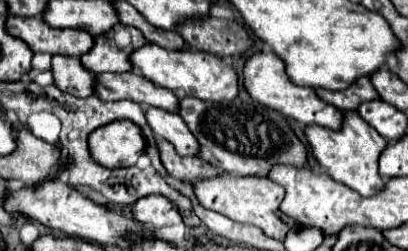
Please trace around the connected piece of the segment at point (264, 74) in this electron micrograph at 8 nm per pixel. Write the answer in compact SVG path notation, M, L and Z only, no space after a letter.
M255 52L245 68L243 68L243 76L245 76L245 88L247 92L251 94L253 100L281 112L283 116L289 116L297 122L301 122L303 126L325 126L325 128L331 128L331 130L341 130L341 124L343 124L343 112L337 110L335 106L323 102L315 88L309 88L309 86L295 86L289 76L285 74L285 64L279 56L275 56L273 52Z

